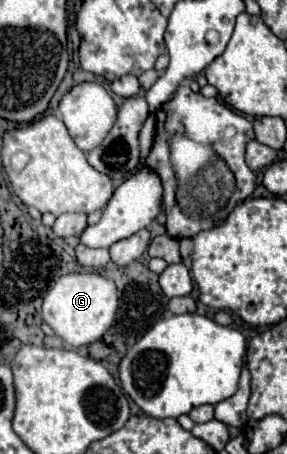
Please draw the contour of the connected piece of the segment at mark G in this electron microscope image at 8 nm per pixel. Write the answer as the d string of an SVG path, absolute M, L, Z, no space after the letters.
M72 272L60 276L54 286L46 292L42 304L42 318L50 328L70 346L86 346L100 340L114 322L118 310L118 290L110 278L100 274L86 274L86 272Z

